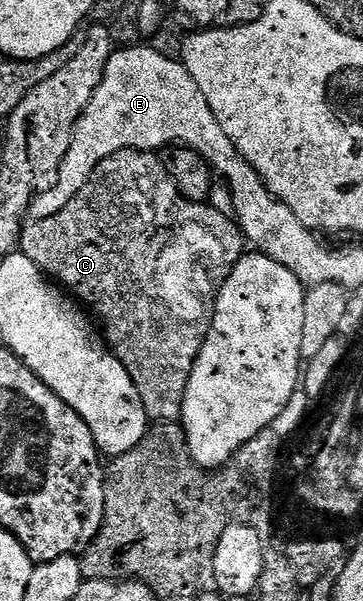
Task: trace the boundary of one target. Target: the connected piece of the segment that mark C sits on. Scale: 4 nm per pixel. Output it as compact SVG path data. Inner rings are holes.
M122 150L101 160L101 164L97 164L97 168L91 179L85 184L85 188L81 188L81 192L77 192L77 196L73 196L73 200L69 200L69 204L65 204L65 208L61 208L61 212L48 218L28 221L23 227L23 233L19 235L18 249L25 256L29 256L29 260L33 260L33 264L37 264L37 268L42 270L48 279L54 280L64 291L74 295L94 315L97 322L97 317L99 317L98 325L101 330L101 325L103 325L102 333L105 335L105 341L115 358L121 360L125 372L129 372L129 376L141 396L141 404L145 408L148 419L152 423L179 422L183 417L185 388L189 384L193 364L205 344L211 327L211 316L215 313L215 297L219 295L219 289L225 284L229 272L233 272L233 268L245 253L244 234L239 229L239 223L235 218L226 218L207 202L190 202L188 198L183 198L177 184L173 184L169 172L165 172L162 157L158 153L149 150Z

